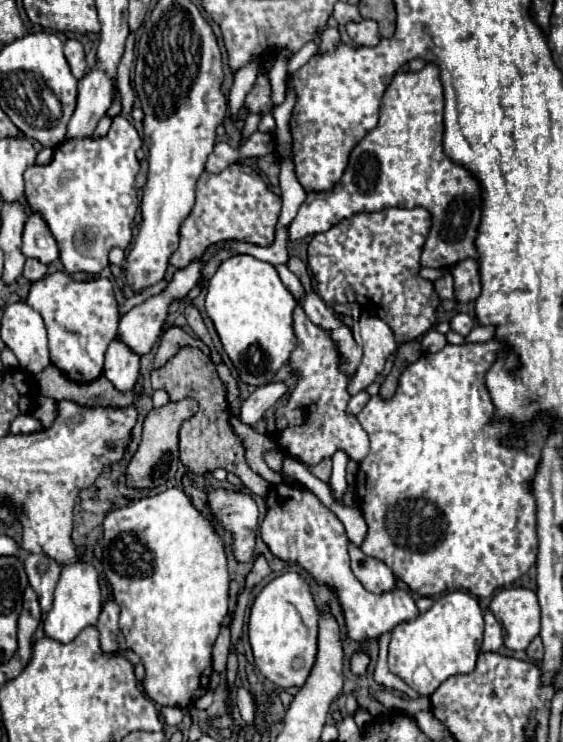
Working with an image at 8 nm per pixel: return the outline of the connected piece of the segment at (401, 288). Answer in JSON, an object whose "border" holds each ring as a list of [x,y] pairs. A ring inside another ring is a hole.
{"border":[[[387,207],[371,213],[363,213],[363,211],[355,213],[349,219],[335,223],[329,231],[313,235],[307,249],[307,261],[309,261],[309,271],[315,277],[315,289],[319,297],[327,305],[359,303],[365,311],[369,311],[371,315],[377,315],[391,327],[395,341],[399,345],[419,339],[433,327],[435,309],[439,305],[439,295],[433,283],[419,275],[421,271],[419,259],[421,259],[421,251],[429,235],[429,229],[431,229],[431,213],[427,209]]]}

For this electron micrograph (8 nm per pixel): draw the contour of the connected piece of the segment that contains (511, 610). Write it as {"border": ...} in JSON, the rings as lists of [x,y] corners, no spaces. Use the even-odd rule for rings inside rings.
{"border":[[[527,587],[501,589],[491,605],[491,613],[503,625],[505,645],[513,651],[523,651],[539,635],[541,629],[541,607],[535,591]]]}

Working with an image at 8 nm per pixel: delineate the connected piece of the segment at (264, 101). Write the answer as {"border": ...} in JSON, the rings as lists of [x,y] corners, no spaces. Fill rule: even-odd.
{"border":[[[257,75],[257,83],[255,87],[247,93],[247,99],[245,99],[245,105],[251,113],[255,111],[263,111],[263,113],[269,113],[271,111],[271,101],[269,101],[269,79],[267,75]]]}

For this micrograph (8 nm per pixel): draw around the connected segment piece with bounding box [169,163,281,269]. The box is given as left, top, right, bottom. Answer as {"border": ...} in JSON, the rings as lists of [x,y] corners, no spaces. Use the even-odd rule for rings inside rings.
{"border":[[[233,163],[221,173],[203,173],[195,189],[195,205],[179,227],[179,245],[169,259],[169,265],[181,269],[191,259],[217,241],[245,241],[267,247],[275,239],[275,225],[281,213],[281,197],[269,191],[263,177],[243,163]]]}

